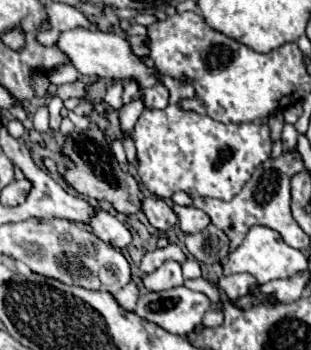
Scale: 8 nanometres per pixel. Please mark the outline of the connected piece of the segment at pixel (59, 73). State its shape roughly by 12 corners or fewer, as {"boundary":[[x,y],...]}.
{"boundary":[[60,65],[50,71],[54,85],[72,83],[78,71],[72,65]]}

